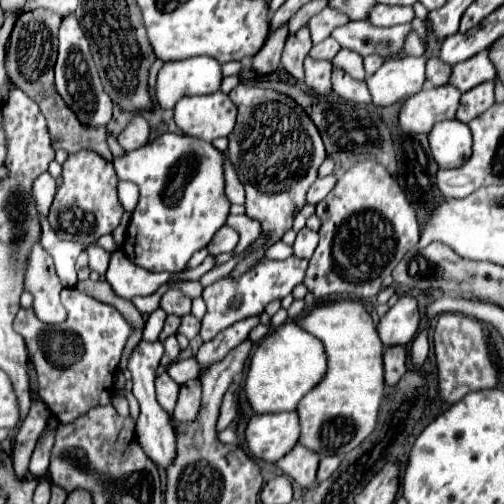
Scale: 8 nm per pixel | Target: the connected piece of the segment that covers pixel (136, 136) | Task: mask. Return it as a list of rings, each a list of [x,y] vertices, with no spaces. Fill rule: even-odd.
[[[134,114],[132,122],[124,128],[124,132],[118,136],[118,144],[128,152],[144,146],[150,136],[150,122],[142,114]]]

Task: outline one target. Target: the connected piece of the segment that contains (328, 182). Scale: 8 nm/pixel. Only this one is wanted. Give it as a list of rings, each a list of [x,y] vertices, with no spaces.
[[[330,174],[330,176],[326,176],[326,178],[318,178],[318,180],[312,184],[310,192],[308,192],[308,204],[318,204],[320,200],[324,200],[334,186],[336,186],[336,176],[334,176],[334,174]]]

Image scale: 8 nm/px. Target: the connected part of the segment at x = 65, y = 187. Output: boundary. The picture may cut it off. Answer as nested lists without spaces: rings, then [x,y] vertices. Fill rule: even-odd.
[[[92,150],[68,154],[66,162],[62,164],[62,184],[58,186],[48,214],[48,222],[58,238],[92,244],[100,236],[110,234],[120,224],[120,218],[124,214],[124,208],[116,194],[116,184],[118,178],[114,176],[112,162],[104,160]]]

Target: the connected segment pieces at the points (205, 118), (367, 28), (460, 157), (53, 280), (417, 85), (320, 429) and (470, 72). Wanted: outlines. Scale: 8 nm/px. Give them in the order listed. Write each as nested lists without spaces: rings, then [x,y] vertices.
[[[224,92],[188,96],[176,104],[174,120],[184,134],[212,142],[234,130],[236,106]]]
[[[364,20],[364,22],[348,22],[344,26],[338,26],[332,32],[332,38],[338,40],[342,48],[358,52],[360,56],[378,54],[382,58],[390,58],[402,52],[404,40],[412,30],[414,30],[412,24],[378,28],[368,20]]]
[[[458,120],[438,122],[432,128],[428,140],[434,160],[442,168],[458,168],[470,158],[472,134],[470,128]]]
[[[36,244],[28,256],[26,290],[34,294],[34,312],[46,324],[60,324],[66,318],[66,310],[60,302],[62,282],[56,276],[50,254]]]
[[[416,56],[386,60],[374,76],[366,78],[366,82],[376,106],[396,104],[422,90],[426,82],[426,60]]]
[[[338,300],[338,302],[316,306],[302,320],[296,320],[296,324],[302,330],[316,336],[324,344],[324,352],[328,358],[324,378],[296,406],[296,414],[300,420],[298,442],[302,446],[306,446],[308,450],[316,452],[318,456],[346,456],[376,426],[378,406],[380,406],[382,394],[384,394],[384,366],[382,366],[384,346],[378,340],[378,332],[376,332],[376,326],[374,326],[370,314],[358,300]]]
[[[484,48],[482,52],[474,54],[470,60],[454,66],[450,84],[460,88],[460,92],[468,92],[474,86],[478,86],[486,80],[494,80],[494,78],[496,78],[496,68],[494,68],[492,60],[488,58],[488,48]]]

